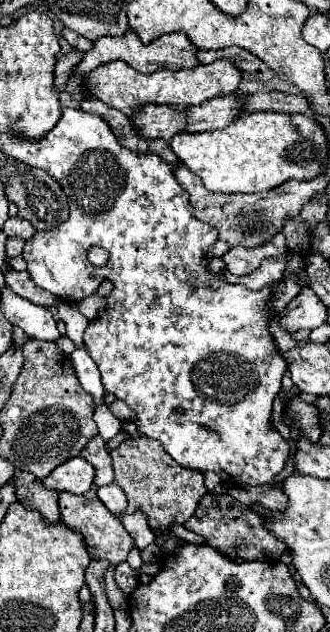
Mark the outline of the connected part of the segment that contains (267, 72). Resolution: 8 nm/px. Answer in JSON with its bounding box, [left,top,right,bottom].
[198,47,276,81]

